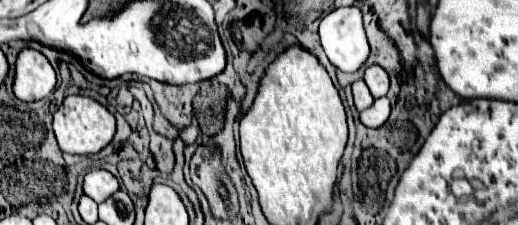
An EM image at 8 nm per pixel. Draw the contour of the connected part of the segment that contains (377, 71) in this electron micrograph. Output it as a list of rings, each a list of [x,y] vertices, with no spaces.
[[[368,66],[364,70],[364,82],[368,84],[370,92],[374,98],[380,98],[380,96],[386,96],[388,92],[388,86],[390,86],[390,80],[388,80],[388,74],[382,66]]]

